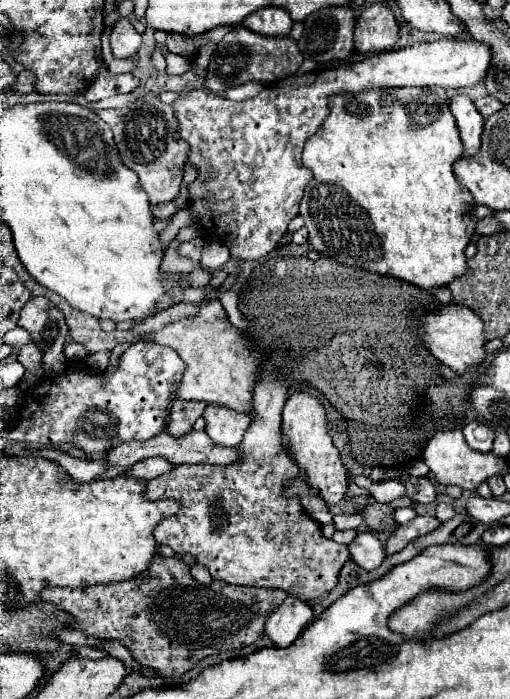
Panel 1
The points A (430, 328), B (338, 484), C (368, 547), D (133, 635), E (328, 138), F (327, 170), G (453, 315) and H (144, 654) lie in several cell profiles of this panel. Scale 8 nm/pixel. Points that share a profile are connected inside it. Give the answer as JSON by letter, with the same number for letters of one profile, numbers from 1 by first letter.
{"A":1,"B":2,"C":3,"D":4,"E":5,"F":5,"G":1,"H":4}

